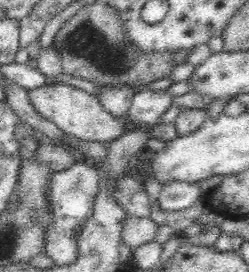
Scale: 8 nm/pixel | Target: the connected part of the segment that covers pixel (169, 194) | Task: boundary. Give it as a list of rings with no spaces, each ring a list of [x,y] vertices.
[[[170,181],[162,184],[158,203],[164,211],[176,212],[192,207],[200,199],[202,192],[197,183]]]

